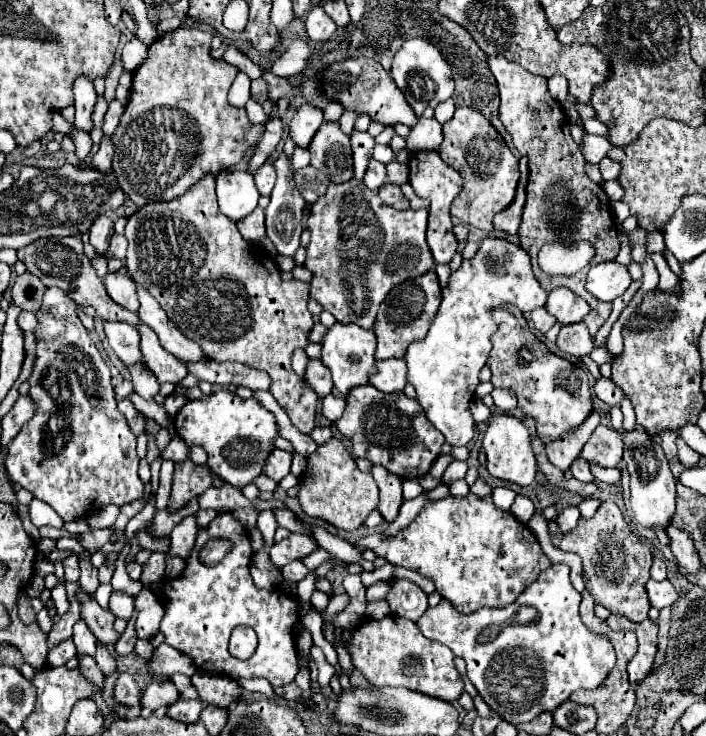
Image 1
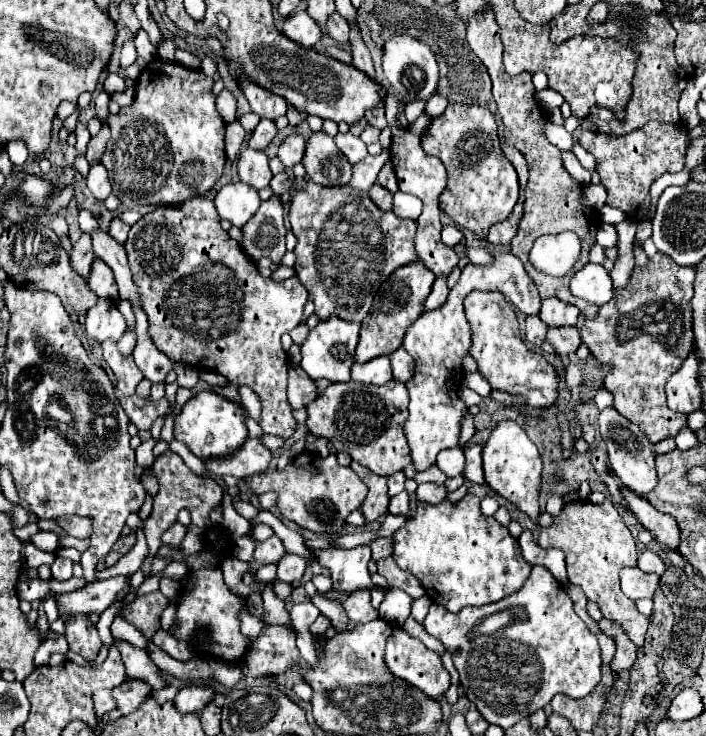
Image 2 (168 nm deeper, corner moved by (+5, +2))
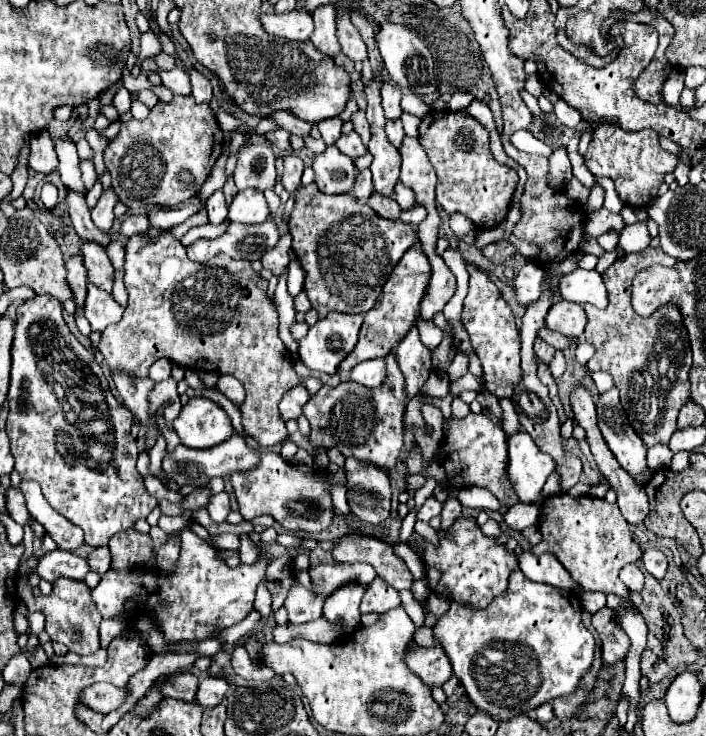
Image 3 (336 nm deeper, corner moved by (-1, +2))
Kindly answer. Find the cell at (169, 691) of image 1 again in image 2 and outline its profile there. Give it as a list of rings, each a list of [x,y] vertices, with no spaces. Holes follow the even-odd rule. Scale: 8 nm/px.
[[[128,679],[124,681],[124,685],[114,687],[114,697],[118,701],[118,709],[122,711],[122,715],[140,709],[150,699],[150,695],[152,695],[152,687],[140,679]]]

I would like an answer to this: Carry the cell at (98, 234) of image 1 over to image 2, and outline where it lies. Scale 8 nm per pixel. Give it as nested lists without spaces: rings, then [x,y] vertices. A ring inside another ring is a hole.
[[[84,233],[74,243],[74,251],[70,253],[70,257],[72,257],[72,267],[76,267],[76,273],[80,273],[84,279],[88,279],[92,263],[96,259],[94,249],[92,249],[92,237],[88,233]]]

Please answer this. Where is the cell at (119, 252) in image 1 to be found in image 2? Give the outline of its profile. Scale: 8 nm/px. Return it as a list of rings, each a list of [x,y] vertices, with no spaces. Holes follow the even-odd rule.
[[[112,219],[110,229],[108,229],[108,233],[110,233],[118,243],[124,243],[124,241],[126,241],[128,231],[130,231],[130,225],[126,225],[126,223],[120,221],[120,219]]]

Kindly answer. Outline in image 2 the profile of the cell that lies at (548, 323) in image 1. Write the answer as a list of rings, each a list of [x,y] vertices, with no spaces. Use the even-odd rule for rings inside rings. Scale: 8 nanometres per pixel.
[[[528,315],[526,317],[526,339],[534,345],[540,345],[546,337],[548,325],[538,317],[538,315]]]

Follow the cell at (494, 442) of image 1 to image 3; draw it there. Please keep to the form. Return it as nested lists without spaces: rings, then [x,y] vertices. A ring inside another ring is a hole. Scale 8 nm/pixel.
[[[520,431],[520,433],[512,435],[512,437],[508,437],[508,477],[514,483],[514,489],[516,489],[518,497],[522,499],[522,503],[540,505],[536,501],[540,501],[542,487],[544,487],[548,475],[554,471],[554,467],[556,467],[554,459],[550,455],[542,453],[528,433]]]

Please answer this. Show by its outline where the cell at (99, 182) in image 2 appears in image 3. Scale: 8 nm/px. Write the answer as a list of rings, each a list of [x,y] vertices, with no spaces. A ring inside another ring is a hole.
[[[108,189],[108,191],[100,197],[98,205],[92,209],[92,221],[94,221],[94,225],[96,225],[100,231],[104,231],[104,233],[108,233],[108,231],[112,229],[112,223],[114,223],[114,213],[112,213],[112,209],[114,209],[116,201],[118,201],[116,193],[114,193],[112,189]]]

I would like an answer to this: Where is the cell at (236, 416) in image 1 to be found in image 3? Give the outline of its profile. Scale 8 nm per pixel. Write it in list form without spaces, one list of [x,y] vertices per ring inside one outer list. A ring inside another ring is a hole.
[[[192,397],[172,423],[182,445],[190,449],[208,449],[220,445],[234,433],[228,415],[206,397]]]

